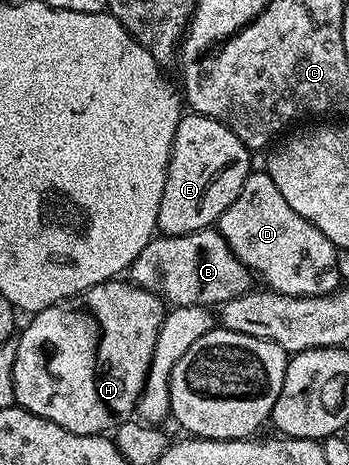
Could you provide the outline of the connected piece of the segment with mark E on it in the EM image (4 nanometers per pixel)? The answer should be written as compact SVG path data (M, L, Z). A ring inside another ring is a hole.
M182 113L179 124L175 128L167 180L163 184L163 200L159 200L158 231L162 235L183 236L196 230L210 229L216 223L218 216L231 204L231 200L239 196L251 172L249 158L251 158L251 151L245 147L243 140L239 140L239 136L235 136L235 132L231 132L231 128L227 128L219 120L202 114Z

